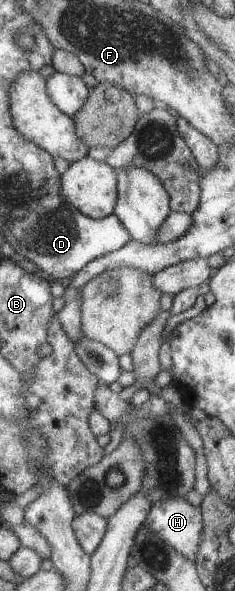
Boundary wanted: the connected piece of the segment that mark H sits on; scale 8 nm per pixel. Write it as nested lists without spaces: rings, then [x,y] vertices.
[[[169,497],[154,502],[143,525],[194,564],[204,525],[198,506],[190,504],[185,497]]]

